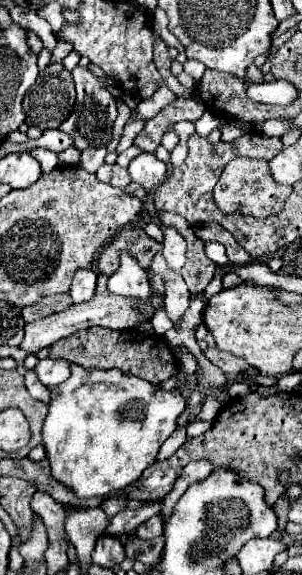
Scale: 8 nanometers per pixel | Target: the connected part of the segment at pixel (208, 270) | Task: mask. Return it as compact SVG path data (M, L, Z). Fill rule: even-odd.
M160 212L158 214L162 224L168 226L176 226L176 230L182 232L186 244L188 244L188 252L186 252L186 266L182 270L182 276L186 280L186 286L190 290L192 296L198 296L200 292L204 292L204 288L208 286L208 282L212 280L214 272L216 272L216 264L204 254L204 246L202 240L194 236L192 228L188 226L188 222L184 218L180 218L178 214L168 214L168 212Z

